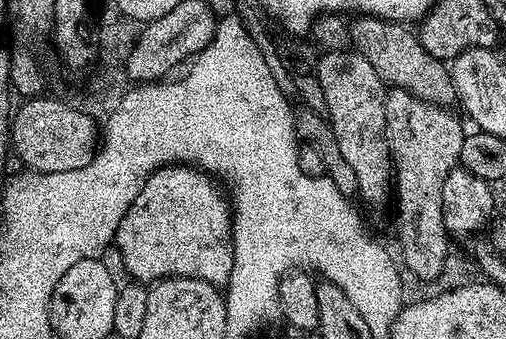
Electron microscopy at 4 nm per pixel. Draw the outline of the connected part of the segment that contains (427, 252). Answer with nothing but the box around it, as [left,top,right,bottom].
[386,90,466,280]

